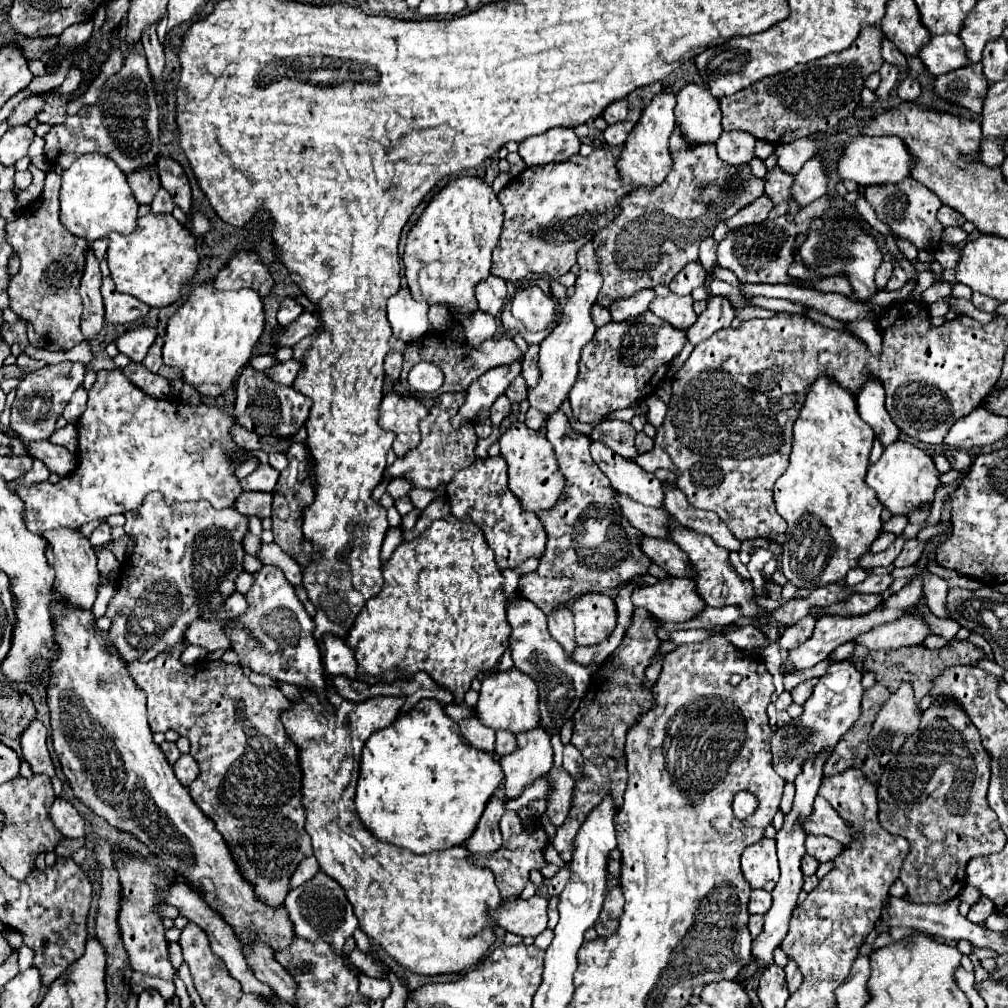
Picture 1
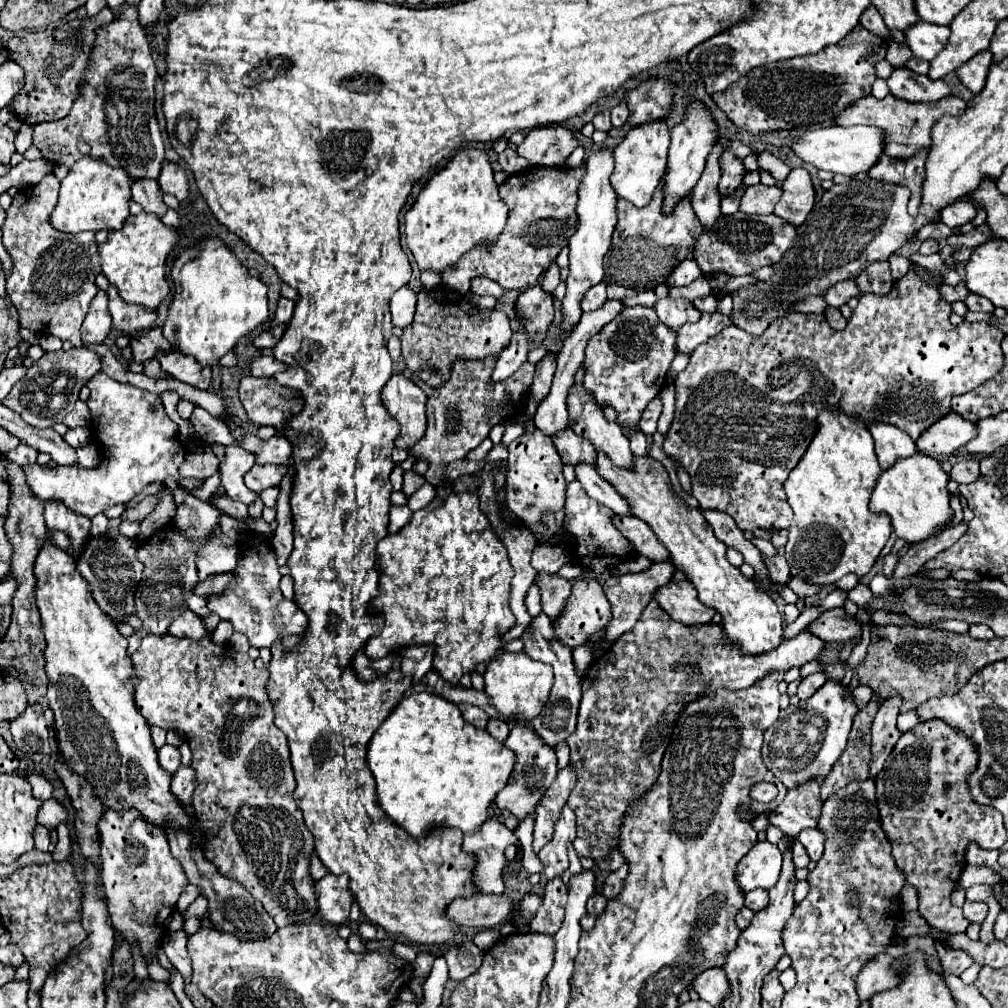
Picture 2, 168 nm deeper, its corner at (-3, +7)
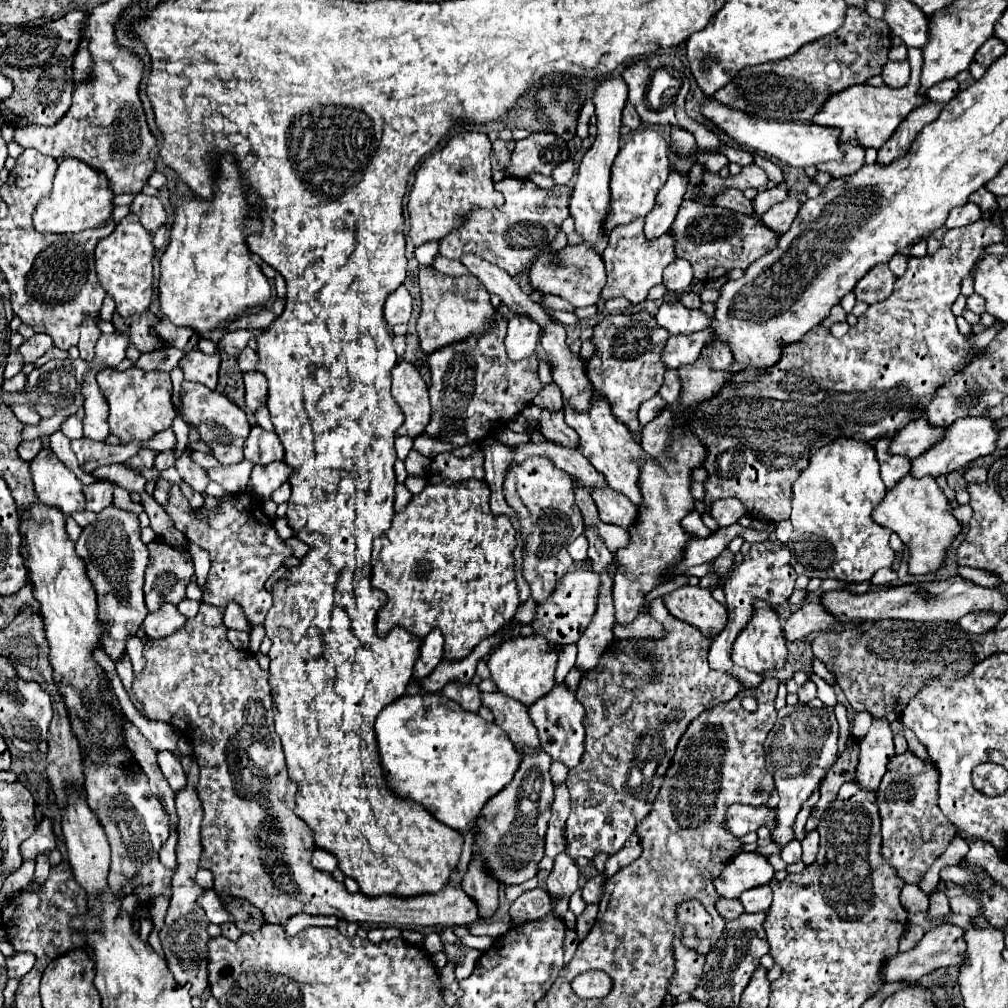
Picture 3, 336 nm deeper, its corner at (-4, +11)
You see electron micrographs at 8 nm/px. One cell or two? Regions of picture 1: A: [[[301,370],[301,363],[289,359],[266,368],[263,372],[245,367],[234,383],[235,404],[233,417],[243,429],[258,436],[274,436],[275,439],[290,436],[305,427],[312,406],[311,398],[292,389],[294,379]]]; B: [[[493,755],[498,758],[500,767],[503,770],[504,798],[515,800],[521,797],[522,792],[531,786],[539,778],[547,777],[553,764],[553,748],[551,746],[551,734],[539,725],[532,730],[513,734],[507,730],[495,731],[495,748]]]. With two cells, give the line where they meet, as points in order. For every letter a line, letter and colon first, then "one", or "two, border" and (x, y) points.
A: two, border (263, 372), (273, 381), (290, 387)
B: two, border (515, 734), (515, 748), (498, 758)

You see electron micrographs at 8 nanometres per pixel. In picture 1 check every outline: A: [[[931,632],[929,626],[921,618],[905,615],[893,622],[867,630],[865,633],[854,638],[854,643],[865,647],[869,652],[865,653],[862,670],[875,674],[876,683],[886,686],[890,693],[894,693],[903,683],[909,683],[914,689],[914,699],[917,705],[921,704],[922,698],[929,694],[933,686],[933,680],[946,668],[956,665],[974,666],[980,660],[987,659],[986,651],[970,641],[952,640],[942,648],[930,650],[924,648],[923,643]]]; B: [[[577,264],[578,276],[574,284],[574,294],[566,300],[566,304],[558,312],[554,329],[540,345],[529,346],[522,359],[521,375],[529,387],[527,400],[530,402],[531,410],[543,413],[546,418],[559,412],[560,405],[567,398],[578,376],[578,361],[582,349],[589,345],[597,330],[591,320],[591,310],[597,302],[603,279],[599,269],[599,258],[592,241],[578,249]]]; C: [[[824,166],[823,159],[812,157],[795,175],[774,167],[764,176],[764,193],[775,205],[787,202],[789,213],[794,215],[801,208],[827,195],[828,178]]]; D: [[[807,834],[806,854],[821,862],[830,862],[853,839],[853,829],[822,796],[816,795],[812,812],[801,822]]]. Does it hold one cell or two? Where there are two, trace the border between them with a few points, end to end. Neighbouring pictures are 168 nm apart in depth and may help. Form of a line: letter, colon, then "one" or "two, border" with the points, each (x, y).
A: two, border (922, 645), (895, 649), (869, 650)
B: two, border (539, 345), (537, 365), (540, 373), (537, 384), (529, 388)
C: two, border (794, 175), (789, 197), (800, 209)
D: two, border (807, 836), (826, 835), (842, 845)

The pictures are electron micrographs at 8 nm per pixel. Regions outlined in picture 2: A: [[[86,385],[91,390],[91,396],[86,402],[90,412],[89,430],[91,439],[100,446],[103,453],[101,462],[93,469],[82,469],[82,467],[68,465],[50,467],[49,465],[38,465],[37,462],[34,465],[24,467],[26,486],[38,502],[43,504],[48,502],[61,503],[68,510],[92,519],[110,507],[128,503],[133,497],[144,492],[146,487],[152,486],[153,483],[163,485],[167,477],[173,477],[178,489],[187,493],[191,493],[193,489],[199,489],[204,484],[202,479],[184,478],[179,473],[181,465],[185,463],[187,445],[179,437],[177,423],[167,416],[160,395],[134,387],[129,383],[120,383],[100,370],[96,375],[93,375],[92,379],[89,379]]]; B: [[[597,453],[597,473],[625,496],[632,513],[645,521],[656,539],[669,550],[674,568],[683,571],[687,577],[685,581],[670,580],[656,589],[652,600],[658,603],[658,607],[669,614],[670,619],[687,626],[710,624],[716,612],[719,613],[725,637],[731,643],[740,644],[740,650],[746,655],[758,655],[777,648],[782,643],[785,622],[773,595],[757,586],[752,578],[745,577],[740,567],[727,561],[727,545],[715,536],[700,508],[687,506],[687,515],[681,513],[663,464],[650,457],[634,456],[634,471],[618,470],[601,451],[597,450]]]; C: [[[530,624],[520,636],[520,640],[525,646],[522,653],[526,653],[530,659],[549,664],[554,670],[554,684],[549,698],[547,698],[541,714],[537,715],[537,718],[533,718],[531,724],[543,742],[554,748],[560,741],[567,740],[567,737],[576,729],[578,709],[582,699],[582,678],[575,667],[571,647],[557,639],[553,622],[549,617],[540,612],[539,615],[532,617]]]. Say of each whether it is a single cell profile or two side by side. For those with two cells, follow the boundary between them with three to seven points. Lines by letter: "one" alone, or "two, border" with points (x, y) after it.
A: one
B: two, border (686, 580), (693, 585), (697, 597), (715, 612)
C: one

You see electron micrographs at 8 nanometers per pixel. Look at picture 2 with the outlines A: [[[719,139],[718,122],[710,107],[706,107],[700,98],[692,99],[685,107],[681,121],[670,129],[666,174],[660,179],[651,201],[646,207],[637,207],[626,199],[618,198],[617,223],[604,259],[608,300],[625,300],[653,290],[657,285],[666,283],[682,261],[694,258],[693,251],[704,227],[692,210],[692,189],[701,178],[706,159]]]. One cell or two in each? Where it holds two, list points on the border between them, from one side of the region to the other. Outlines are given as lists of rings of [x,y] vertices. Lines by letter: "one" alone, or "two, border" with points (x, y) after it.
A: two, border (664, 178), (663, 208), (666, 211), (685, 194), (689, 191), (691, 192)

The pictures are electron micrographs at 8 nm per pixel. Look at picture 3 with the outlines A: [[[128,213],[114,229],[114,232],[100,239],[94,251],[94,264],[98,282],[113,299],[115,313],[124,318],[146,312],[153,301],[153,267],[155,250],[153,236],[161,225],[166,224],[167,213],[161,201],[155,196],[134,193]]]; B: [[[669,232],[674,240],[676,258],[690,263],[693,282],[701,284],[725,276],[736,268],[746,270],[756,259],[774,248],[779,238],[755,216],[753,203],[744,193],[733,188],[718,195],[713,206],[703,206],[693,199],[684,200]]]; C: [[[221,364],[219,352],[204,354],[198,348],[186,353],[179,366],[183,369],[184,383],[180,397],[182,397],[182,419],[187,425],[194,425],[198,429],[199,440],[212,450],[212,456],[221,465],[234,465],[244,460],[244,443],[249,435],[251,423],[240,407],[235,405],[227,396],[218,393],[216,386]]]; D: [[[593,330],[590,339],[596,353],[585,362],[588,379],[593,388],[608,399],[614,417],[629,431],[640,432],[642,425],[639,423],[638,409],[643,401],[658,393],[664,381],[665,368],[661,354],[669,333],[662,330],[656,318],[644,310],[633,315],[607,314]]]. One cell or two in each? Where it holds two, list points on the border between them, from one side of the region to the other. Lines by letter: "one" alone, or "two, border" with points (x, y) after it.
A: two, border (131, 212), (137, 217), (141, 225), (153, 235)
B: two, border (714, 204), (730, 208), (742, 214), (754, 216)
C: two, border (185, 381), (200, 382), (214, 390)
D: one

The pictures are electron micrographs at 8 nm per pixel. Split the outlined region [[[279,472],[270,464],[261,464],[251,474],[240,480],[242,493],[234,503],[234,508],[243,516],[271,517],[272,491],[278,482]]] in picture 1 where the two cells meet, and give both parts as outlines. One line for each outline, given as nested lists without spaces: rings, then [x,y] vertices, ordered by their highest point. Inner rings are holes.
[[[261,464],[251,474],[240,480],[243,491],[260,491],[271,493],[278,482],[279,472],[270,464]]]
[[[242,491],[234,503],[234,508],[243,516],[258,516],[259,519],[271,517],[272,493]]]

